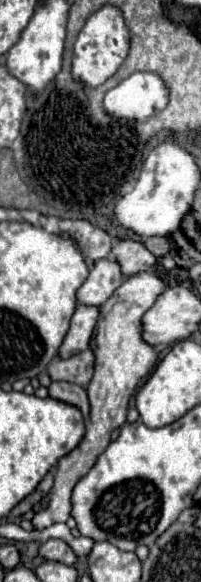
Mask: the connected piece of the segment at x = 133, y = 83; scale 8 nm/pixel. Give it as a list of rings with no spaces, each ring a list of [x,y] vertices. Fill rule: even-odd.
[[[134,72],[112,88],[104,98],[104,108],[114,118],[144,122],[168,104],[170,90],[156,72]]]

